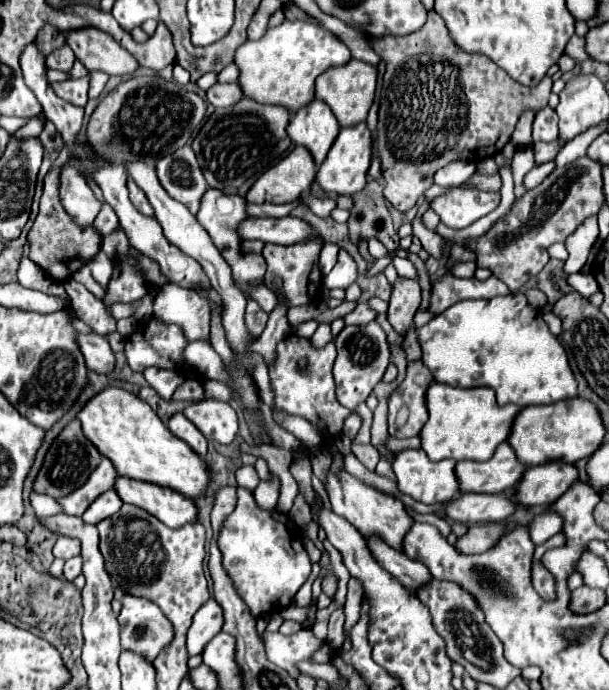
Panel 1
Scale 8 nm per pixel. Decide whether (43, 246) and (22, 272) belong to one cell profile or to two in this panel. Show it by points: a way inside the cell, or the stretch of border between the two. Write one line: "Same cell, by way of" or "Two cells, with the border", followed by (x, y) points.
Two cells, with the border (29, 256), (29, 259), (31, 259), (33, 263), (36, 263), (39, 269), (42, 269), (45, 273), (49, 274), (50, 280), (64, 284)

